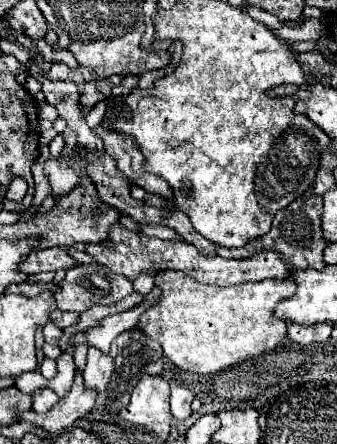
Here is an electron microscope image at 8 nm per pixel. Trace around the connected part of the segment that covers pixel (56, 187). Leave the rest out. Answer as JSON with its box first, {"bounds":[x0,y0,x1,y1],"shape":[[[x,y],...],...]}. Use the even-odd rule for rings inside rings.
{"bounds":[41,146,79,198],"shape":[[[45,146],[41,148],[41,160],[45,160],[45,172],[49,176],[49,182],[51,182],[51,188],[53,188],[53,196],[59,198],[63,194],[67,194],[69,190],[73,190],[75,186],[79,186],[79,176],[77,172],[67,166],[67,162],[63,158],[57,158],[57,160],[49,160],[47,156],[49,152],[45,150]]]}

